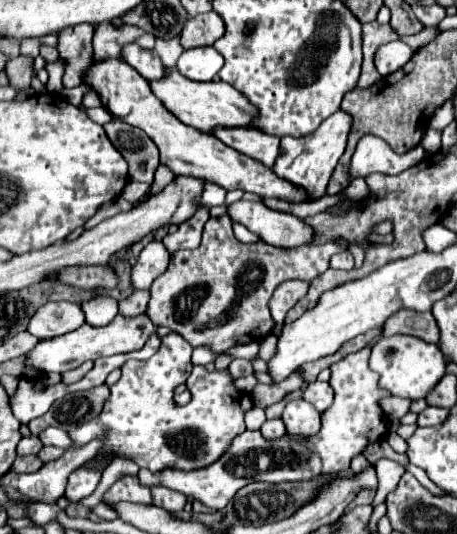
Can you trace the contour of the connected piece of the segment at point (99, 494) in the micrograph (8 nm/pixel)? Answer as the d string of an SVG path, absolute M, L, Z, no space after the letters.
M113 460L113 462L103 470L101 482L97 484L95 492L93 492L91 496L83 498L83 500L81 500L81 504L85 504L85 506L97 506L97 504L101 502L101 498L103 498L105 490L107 490L115 480L119 480L123 474L137 474L137 472L139 472L139 466L131 464L129 460L121 460L121 462Z

